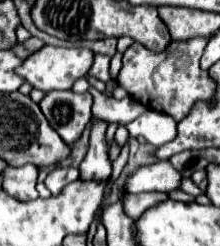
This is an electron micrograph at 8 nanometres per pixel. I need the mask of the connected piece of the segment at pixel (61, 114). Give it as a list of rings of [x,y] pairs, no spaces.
[[[53,90],[39,102],[51,128],[61,136],[61,140],[71,146],[77,142],[91,120],[93,98],[89,92],[75,94],[71,90]]]

